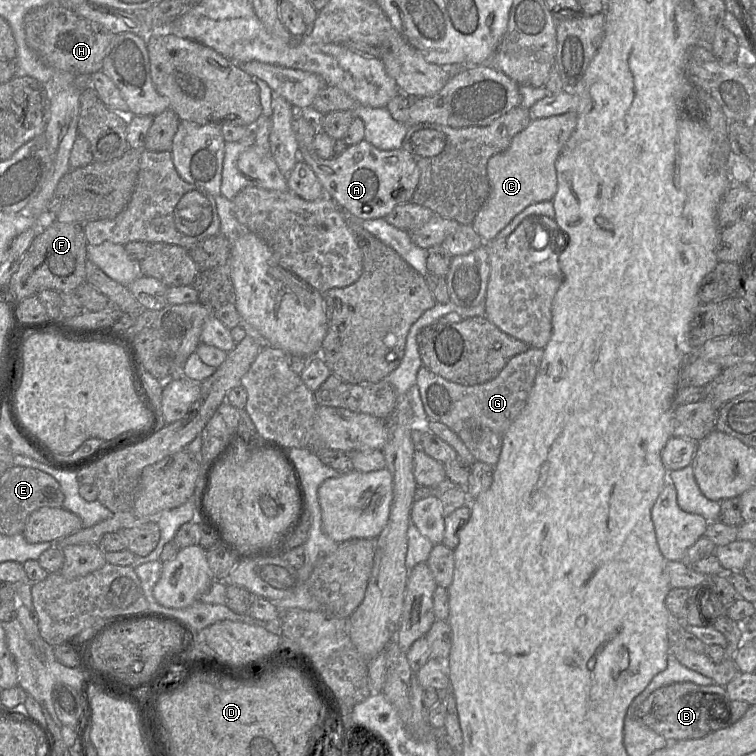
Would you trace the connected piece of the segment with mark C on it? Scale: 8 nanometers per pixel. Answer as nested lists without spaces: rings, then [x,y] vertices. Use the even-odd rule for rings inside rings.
[[[575,111],[532,119],[526,128],[512,138],[505,151],[489,159],[489,194],[471,224],[484,242],[495,239],[513,217],[527,206],[553,199],[557,192],[555,162],[576,124]]]

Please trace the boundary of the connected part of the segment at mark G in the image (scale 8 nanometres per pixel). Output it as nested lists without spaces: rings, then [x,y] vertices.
[[[530,347],[511,358],[493,380],[471,386],[449,381],[423,365],[416,380],[429,420],[445,424],[456,434],[465,427],[479,425],[504,434],[526,406],[543,355],[544,349]]]

